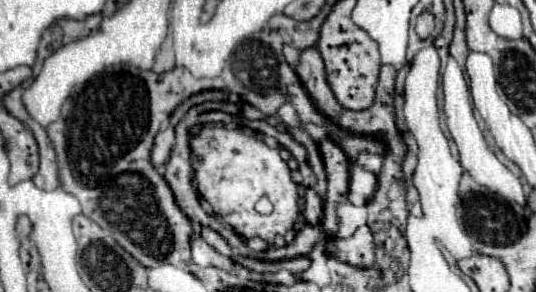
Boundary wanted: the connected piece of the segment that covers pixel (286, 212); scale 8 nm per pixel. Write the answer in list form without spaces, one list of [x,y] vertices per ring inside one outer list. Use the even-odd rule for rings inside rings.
[[[223,124],[204,125],[201,133],[191,141],[191,161],[201,195],[237,235],[243,239],[261,237],[269,245],[277,235],[293,229],[301,207],[297,185],[291,181],[291,169],[281,159],[279,151],[272,149],[254,133],[243,132],[243,127],[229,129]],[[261,197],[273,203],[269,215],[255,211]]]

